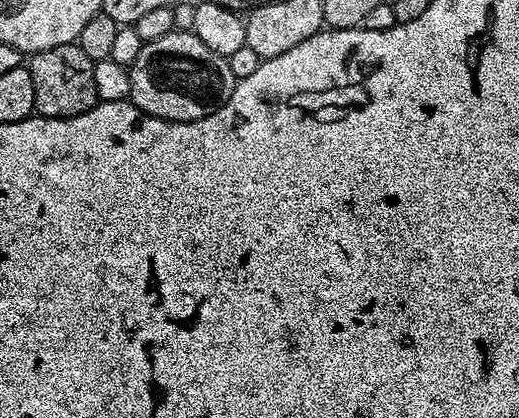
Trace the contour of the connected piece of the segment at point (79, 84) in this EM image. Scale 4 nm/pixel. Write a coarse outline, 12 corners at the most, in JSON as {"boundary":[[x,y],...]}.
{"boundary":[[77,42],[29,57],[34,112],[72,118],[99,103]]}

